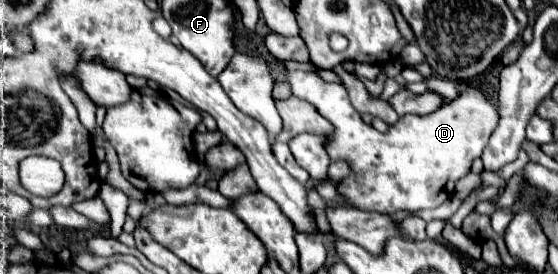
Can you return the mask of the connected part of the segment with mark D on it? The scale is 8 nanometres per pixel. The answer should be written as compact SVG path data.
M290 71L286 81L292 85L292 95L312 103L334 125L328 143L330 157L334 161L346 159L352 165L352 173L342 179L338 191L352 207L362 211L436 209L454 193L456 181L468 173L472 161L482 155L488 137L500 121L494 93L466 87L454 101L444 103L434 113L422 117L404 115L388 133L378 133L360 119L342 83L324 83L320 75L306 71Z

